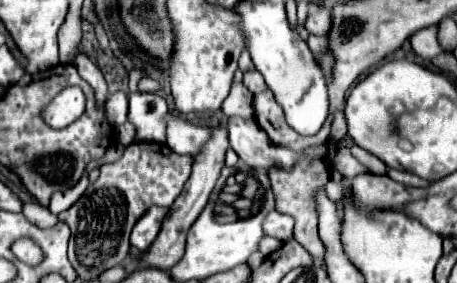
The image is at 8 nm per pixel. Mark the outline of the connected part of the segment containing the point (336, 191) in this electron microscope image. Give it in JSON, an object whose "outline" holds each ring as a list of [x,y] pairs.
{"outline":[[[330,180],[324,188],[326,188],[326,194],[328,194],[334,202],[340,202],[340,200],[344,198],[344,192],[348,190],[348,182],[346,182],[346,180],[342,180],[342,182]]]}

